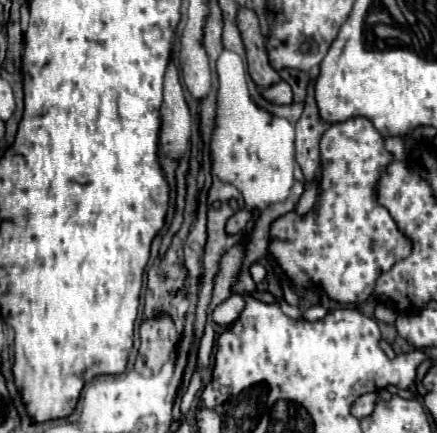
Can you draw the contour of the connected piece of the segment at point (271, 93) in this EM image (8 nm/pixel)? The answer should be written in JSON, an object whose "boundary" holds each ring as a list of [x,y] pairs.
{"boundary":[[[280,81],[280,83],[264,89],[262,95],[264,95],[264,99],[268,99],[270,103],[276,103],[276,105],[290,105],[292,103],[292,87],[286,81]]]}

